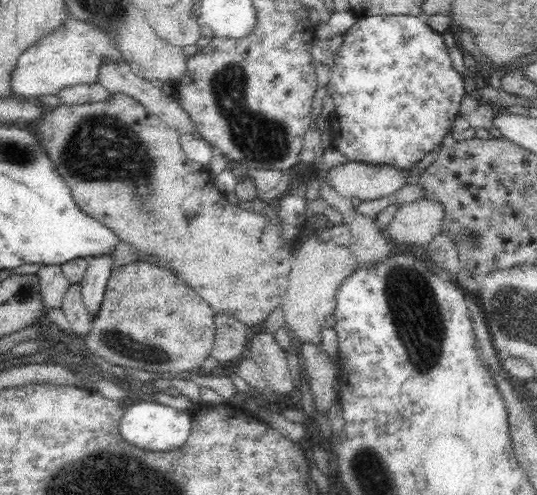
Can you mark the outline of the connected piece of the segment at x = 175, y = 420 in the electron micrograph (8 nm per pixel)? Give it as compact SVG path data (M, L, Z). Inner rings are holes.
M140 401L124 407L123 416L119 421L120 437L128 444L146 449L146 451L172 451L180 447L191 432L189 411L178 411L172 407L153 401Z

